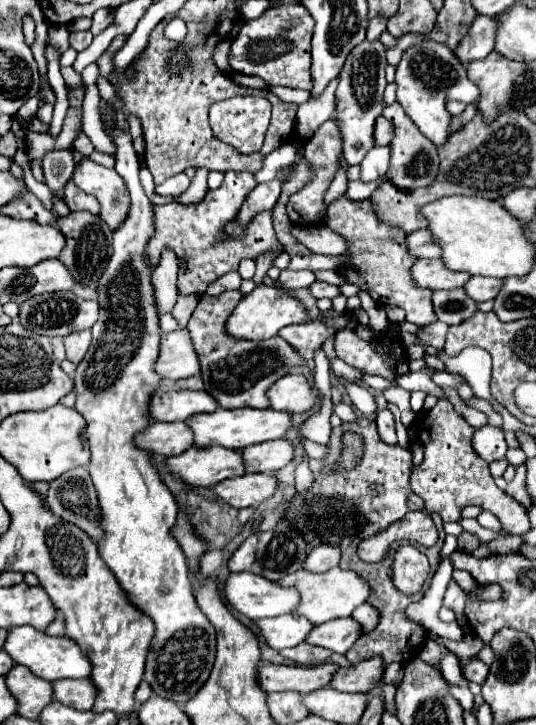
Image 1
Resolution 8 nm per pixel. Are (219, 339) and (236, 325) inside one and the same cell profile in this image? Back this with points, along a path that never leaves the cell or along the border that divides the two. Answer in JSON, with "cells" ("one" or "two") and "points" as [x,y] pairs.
{"cells":"two","points":[[243,296],[225,322],[226,333],[229,333],[230,337],[248,341],[263,341],[270,339],[270,337],[278,336]]}

